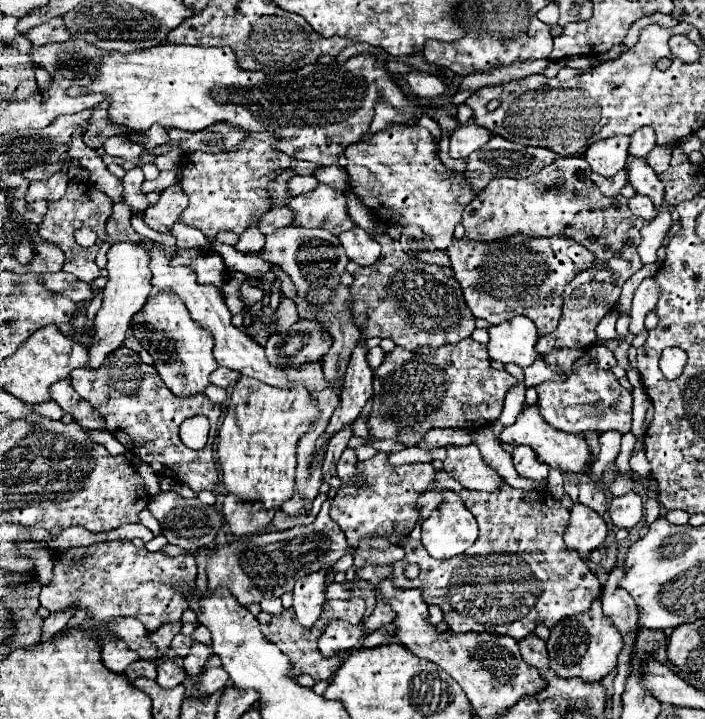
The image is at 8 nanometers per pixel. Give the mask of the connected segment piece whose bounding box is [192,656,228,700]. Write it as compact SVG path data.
M210 656L202 670L202 676L198 682L198 692L192 694L192 700L204 698L206 694L212 694L212 692L224 688L226 684L228 684L228 672L222 668L222 662L218 656Z

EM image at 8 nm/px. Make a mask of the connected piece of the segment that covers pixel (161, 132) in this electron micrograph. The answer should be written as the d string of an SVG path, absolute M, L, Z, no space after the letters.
M152 126L152 130L146 130L144 134L148 136L148 142L142 144L144 148L154 148L154 146L160 146L160 144L168 142L168 132L162 126Z

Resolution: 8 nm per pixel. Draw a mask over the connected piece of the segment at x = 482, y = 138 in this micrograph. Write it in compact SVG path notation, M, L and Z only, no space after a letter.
M476 124L458 126L450 138L450 156L468 158L472 152L480 150L490 138L492 138L492 134L482 126L476 126Z

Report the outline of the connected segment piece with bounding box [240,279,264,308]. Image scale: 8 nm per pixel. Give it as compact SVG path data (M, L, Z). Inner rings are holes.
M246 279L240 289L245 308L251 307L256 302L262 300L264 296L264 292L260 288L249 285L247 281L248 280Z

